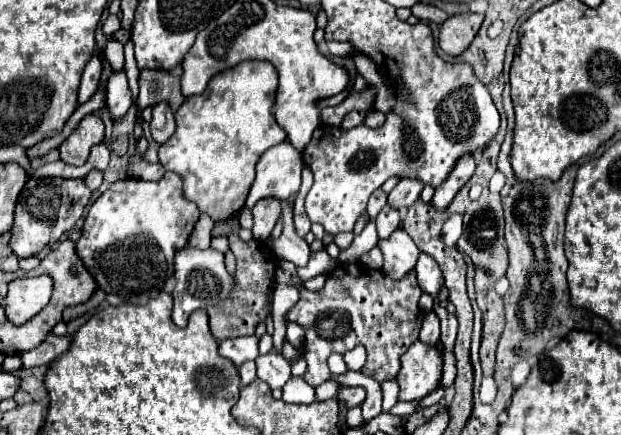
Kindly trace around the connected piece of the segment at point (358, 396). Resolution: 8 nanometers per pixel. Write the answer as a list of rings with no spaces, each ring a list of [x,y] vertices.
[[[342,386],[338,390],[338,402],[344,402],[346,408],[354,408],[354,406],[362,406],[364,398],[366,398],[366,392],[364,388],[350,388],[350,386]]]

